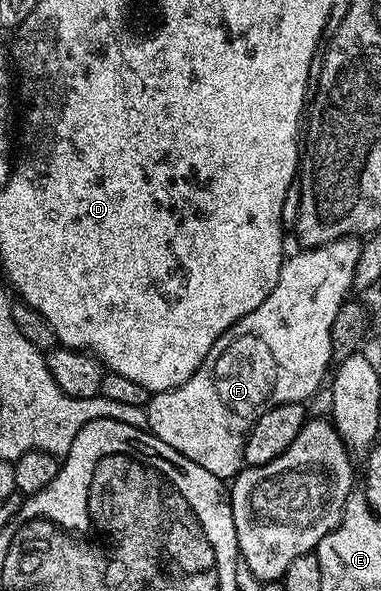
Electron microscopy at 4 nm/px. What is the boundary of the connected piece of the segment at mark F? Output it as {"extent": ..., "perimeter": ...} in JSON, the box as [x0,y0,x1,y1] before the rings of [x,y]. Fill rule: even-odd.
{"extent":[147,236,362,480],"perimeter":[[[354,236],[340,238],[326,246],[302,249],[302,254],[290,253],[281,263],[279,280],[271,296],[267,296],[255,312],[247,312],[247,316],[215,340],[211,352],[207,352],[207,360],[199,364],[191,380],[174,390],[156,391],[150,397],[147,407],[149,433],[163,440],[163,444],[171,444],[171,448],[187,456],[187,460],[195,460],[199,468],[207,468],[211,476],[222,480],[236,478],[245,460],[245,437],[255,420],[259,420],[259,416],[263,416],[271,406],[304,403],[322,389],[324,382],[321,381],[324,378],[326,381],[334,361],[331,324],[335,324],[335,316],[339,316],[341,305],[353,290],[353,277],[361,259],[362,245],[362,239]]]}

